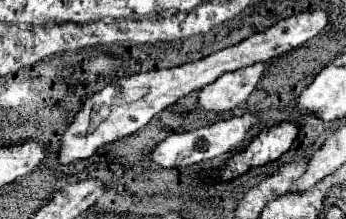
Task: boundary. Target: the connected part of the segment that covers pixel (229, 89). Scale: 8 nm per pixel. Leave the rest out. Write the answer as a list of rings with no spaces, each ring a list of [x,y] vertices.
[[[263,64],[247,66],[237,72],[227,72],[219,76],[211,86],[205,86],[199,92],[197,108],[209,110],[209,112],[225,112],[239,106],[259,82],[263,74]]]

